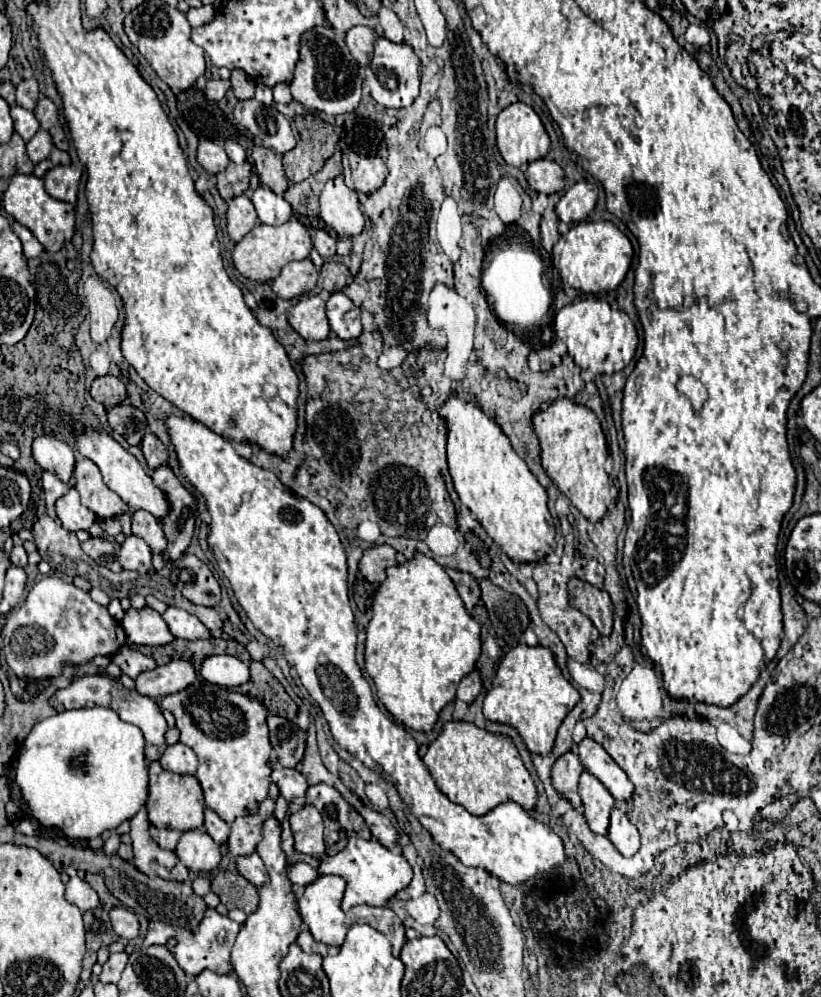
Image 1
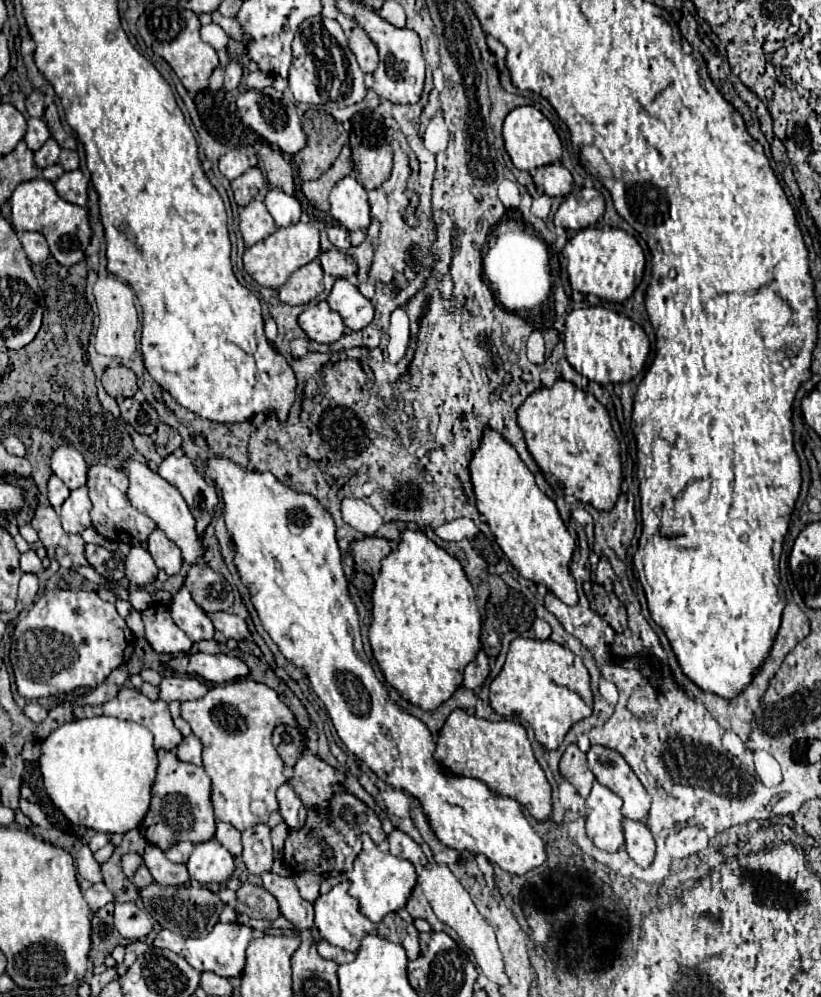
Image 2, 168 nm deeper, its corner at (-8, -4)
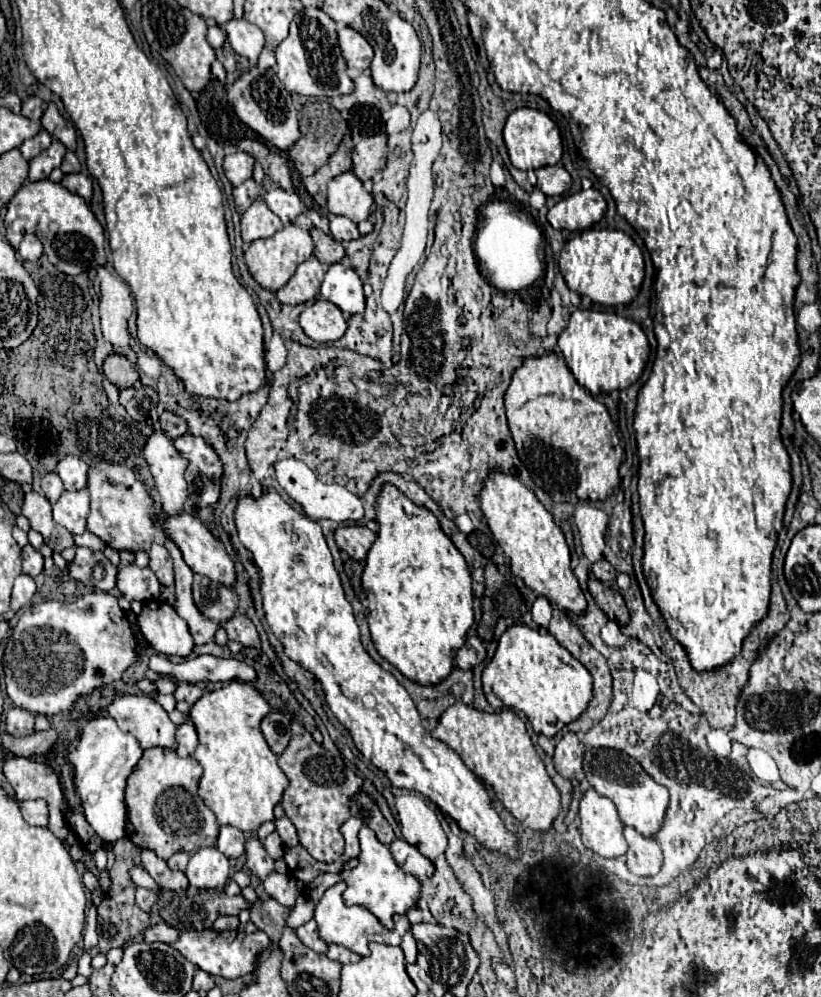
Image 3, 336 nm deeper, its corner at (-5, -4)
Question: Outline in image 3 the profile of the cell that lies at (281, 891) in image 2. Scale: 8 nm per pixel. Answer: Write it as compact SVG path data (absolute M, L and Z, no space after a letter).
M315 920L305 922L305 924L299 926L295 932L297 932L299 940L301 940L307 948L311 948L311 950L315 950L315 952L321 952L321 954L327 952L327 944L325 944L325 942L319 938L319 934L317 934L317 922L315 922Z

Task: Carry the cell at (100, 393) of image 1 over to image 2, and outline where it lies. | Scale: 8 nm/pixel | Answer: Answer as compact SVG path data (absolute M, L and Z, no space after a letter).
M114 366L114 368L106 368L104 376L102 376L102 386L106 388L106 392L110 396L114 396L116 400L124 400L136 394L138 384L136 384L136 374L126 368L126 366Z

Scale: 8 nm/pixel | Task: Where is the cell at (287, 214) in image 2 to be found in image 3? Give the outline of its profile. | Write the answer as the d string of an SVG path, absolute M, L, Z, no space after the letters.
M273 188L269 192L265 192L265 204L269 206L271 212L275 212L283 224L293 222L301 212L303 212L303 204L299 200L297 194L289 194L283 188Z

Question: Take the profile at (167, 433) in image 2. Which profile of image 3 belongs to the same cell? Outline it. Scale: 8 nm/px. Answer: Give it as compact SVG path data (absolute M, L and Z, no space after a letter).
M163 412L159 416L159 426L161 426L161 430L165 430L165 434L169 434L171 440L175 440L175 438L179 438L179 436L183 436L187 432L185 420L175 416L173 412Z

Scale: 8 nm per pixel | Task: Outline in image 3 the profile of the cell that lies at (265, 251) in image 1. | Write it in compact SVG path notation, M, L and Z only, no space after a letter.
M285 224L283 230L273 234L271 238L255 240L249 244L245 252L245 262L249 268L249 274L255 278L257 284L261 284L265 290L277 292L287 284L287 280L293 276L297 266L313 256L313 240L307 230L301 230L297 224Z

